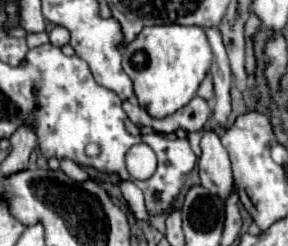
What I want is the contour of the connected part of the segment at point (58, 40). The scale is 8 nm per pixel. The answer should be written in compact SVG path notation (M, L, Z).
M55 26L51 32L49 32L49 38L51 38L51 44L53 46L65 46L69 44L69 32L63 28L63 26Z

